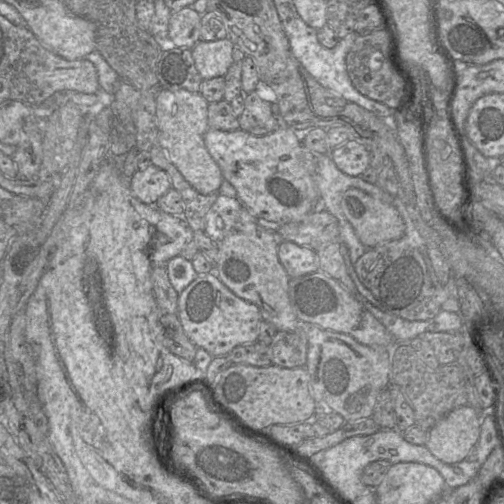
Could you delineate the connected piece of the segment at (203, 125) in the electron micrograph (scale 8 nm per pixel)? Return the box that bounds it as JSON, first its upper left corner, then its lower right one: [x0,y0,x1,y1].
[156,88,224,195]

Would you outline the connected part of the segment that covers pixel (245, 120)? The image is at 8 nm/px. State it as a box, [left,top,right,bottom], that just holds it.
[238,92,280,136]

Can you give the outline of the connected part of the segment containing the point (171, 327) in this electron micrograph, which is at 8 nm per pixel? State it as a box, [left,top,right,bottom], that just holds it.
[160,313,197,362]

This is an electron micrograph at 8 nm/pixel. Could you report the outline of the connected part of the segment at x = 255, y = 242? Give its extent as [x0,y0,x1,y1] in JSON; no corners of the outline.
[213,225,299,331]

